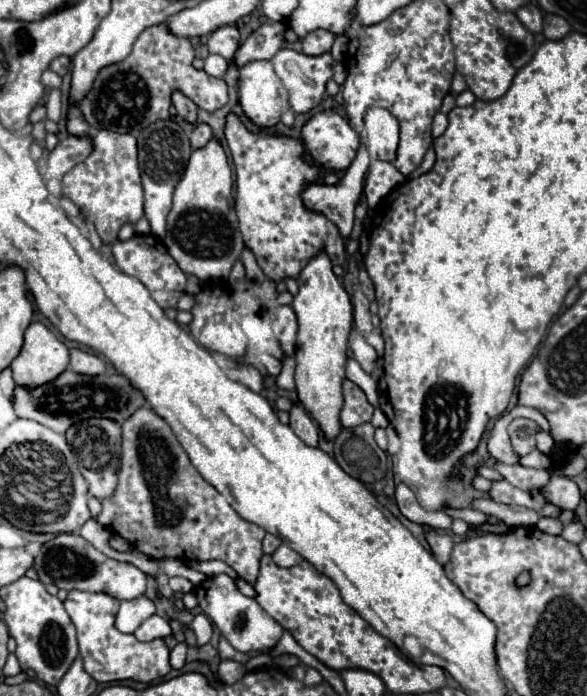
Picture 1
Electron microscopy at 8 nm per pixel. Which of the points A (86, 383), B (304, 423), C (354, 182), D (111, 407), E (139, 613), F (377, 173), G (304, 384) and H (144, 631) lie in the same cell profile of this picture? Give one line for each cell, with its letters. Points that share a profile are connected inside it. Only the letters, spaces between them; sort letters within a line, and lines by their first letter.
A D
B
C
E
F
G
H

